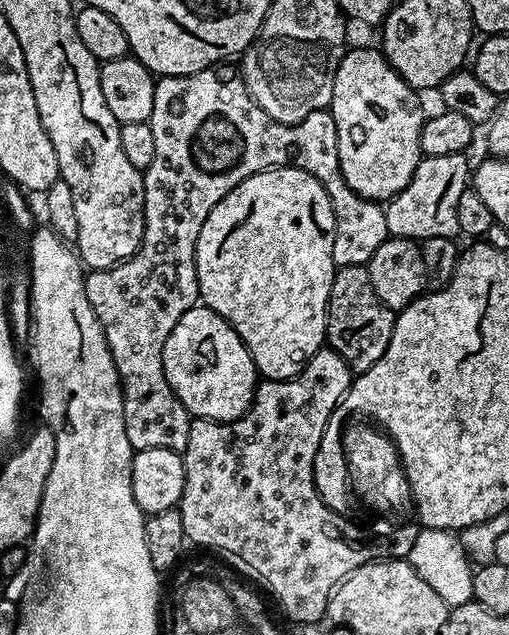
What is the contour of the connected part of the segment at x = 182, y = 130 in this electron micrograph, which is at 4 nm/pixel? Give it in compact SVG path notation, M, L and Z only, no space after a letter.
M219 63L210 66L209 69L196 71L192 75L184 75L183 77L158 77L155 80L154 102L152 103L152 115L149 122L152 127L152 135L156 139L156 159L152 159L152 163L145 169L142 178L142 182L144 183L144 203L146 204L146 226L144 227L142 242L137 251L126 261L121 261L119 265L113 265L110 269L95 269L85 274L88 303L92 303L92 311L96 311L96 319L106 336L106 342L110 348L112 359L116 363L116 371L122 384L124 427L128 431L128 443L136 451L139 449L171 449L172 451L183 454L188 447L188 431L190 430L192 418L190 412L184 407L184 403L180 403L180 399L172 391L172 387L164 375L164 343L168 343L168 335L172 335L172 327L176 327L176 323L180 323L180 315L184 315L184 311L188 311L199 304L200 294L198 291L198 272L196 271L196 243L200 239L200 227L204 227L204 219L208 219L212 207L216 207L216 203L220 203L220 199L224 199L224 195L228 195L228 191L232 191L232 187L236 187L240 182L252 175L263 173L265 169L273 169L275 167L290 166L296 169L303 169L305 173L316 178L324 187L324 191L328 191L328 199L332 203L332 211L334 212L332 259L335 266L369 266L372 255L376 255L376 247L380 247L380 243L388 240L388 223L386 222L385 208L379 202L369 201L360 195L356 195L356 191L352 191L352 187L348 187L348 183L340 171L338 136L336 135L336 123L334 122L333 115L329 111L321 109L320 111L312 111L312 115L308 115L308 119L304 119L299 125L285 125L284 123L280 123L268 116L251 99L250 92L246 90L246 85L242 81L241 72L235 66L233 69L230 65L233 64Z

